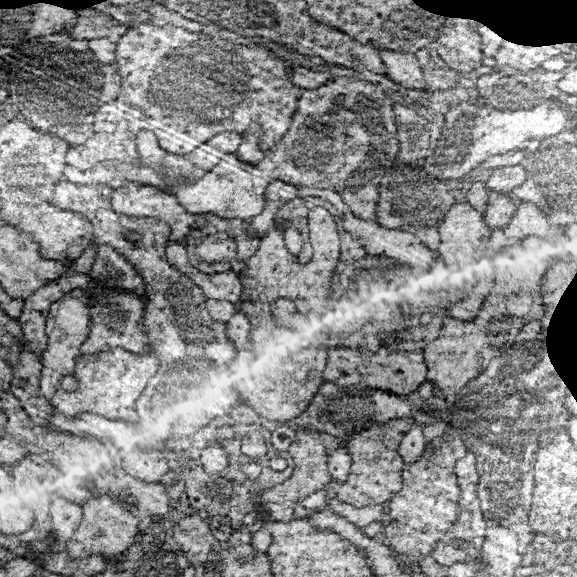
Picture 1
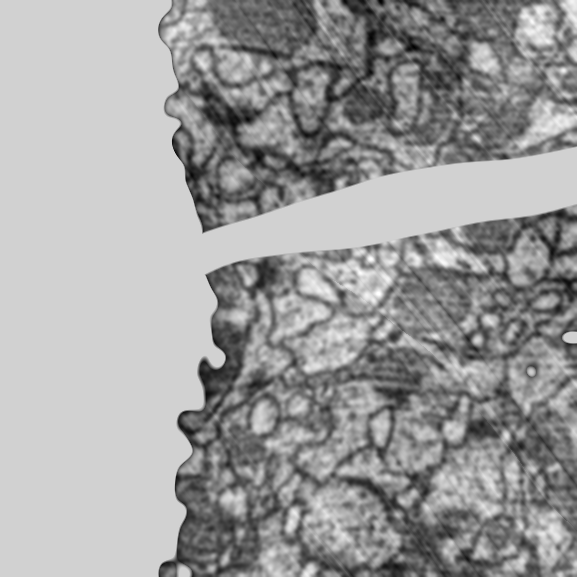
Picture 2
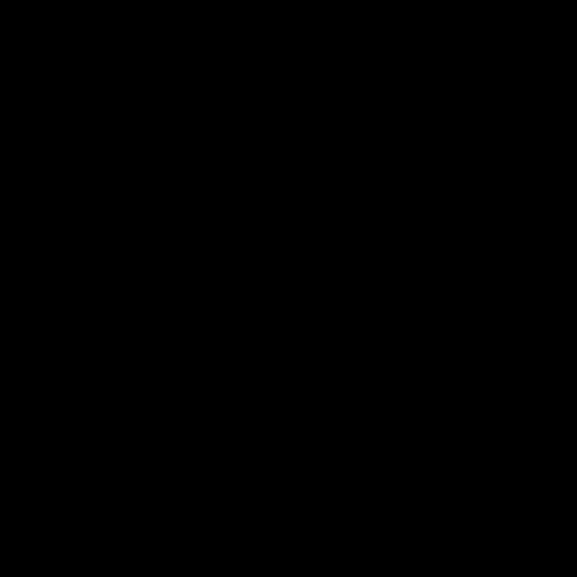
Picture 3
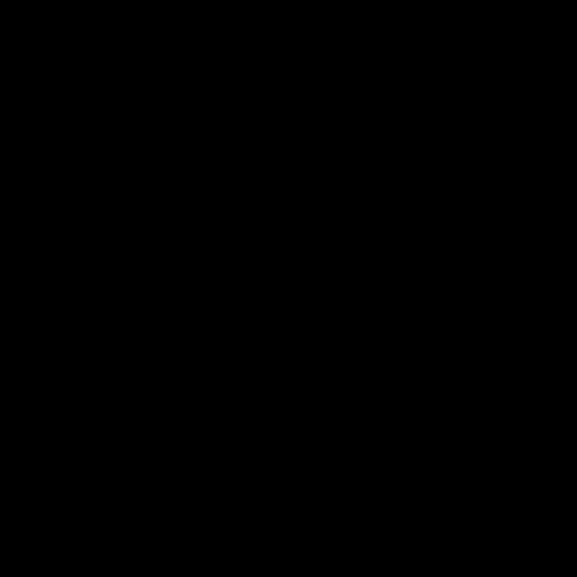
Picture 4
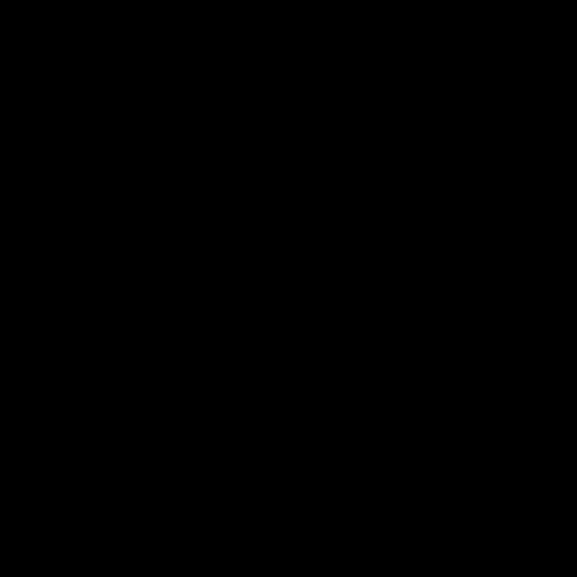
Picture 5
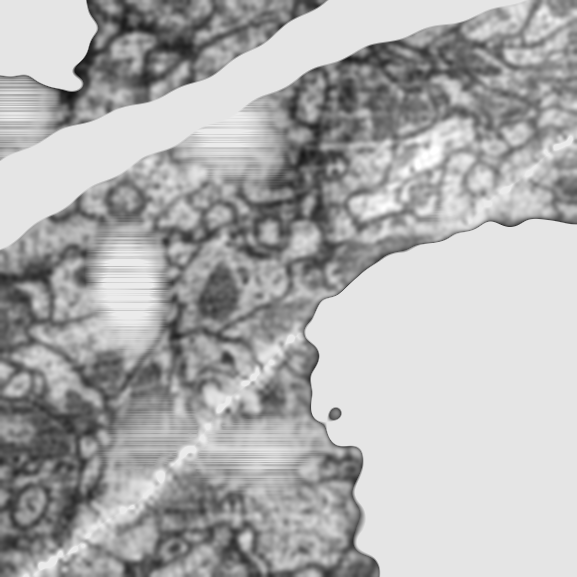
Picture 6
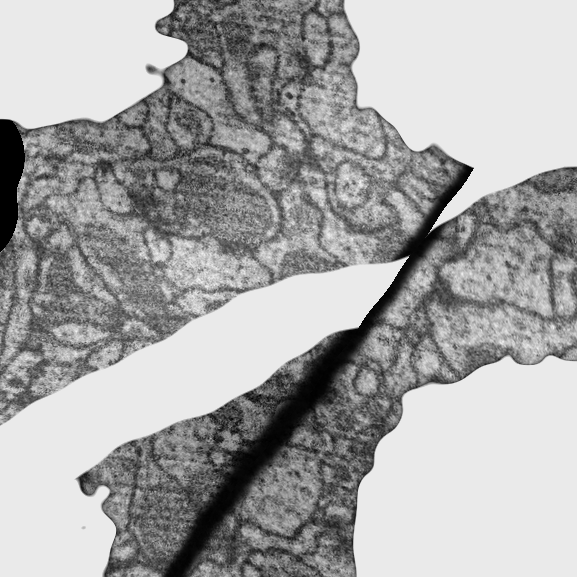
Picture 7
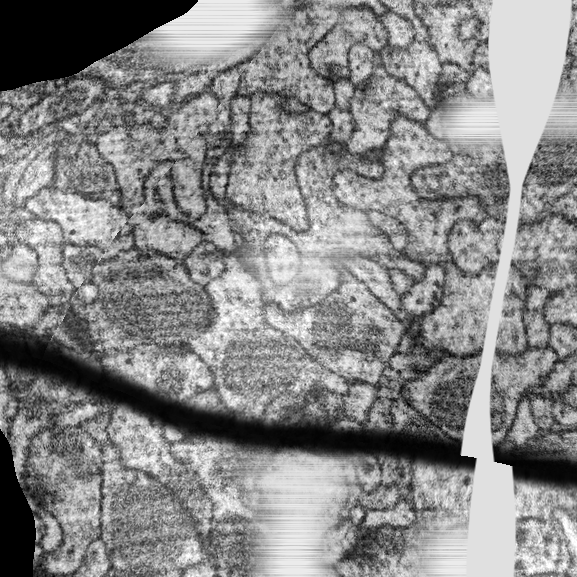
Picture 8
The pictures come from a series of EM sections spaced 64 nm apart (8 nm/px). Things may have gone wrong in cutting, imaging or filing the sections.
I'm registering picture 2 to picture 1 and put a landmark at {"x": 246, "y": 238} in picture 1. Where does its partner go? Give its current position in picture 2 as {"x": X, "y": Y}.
{"x": 296, "y": 186}

